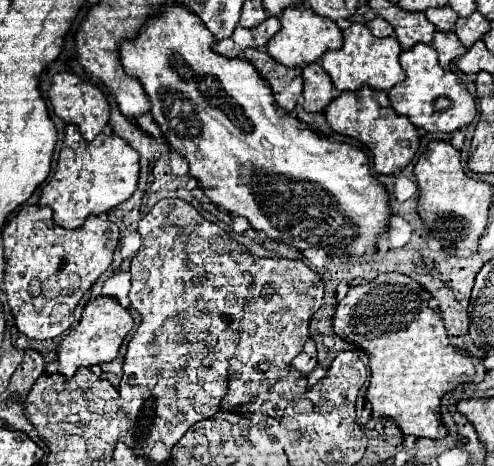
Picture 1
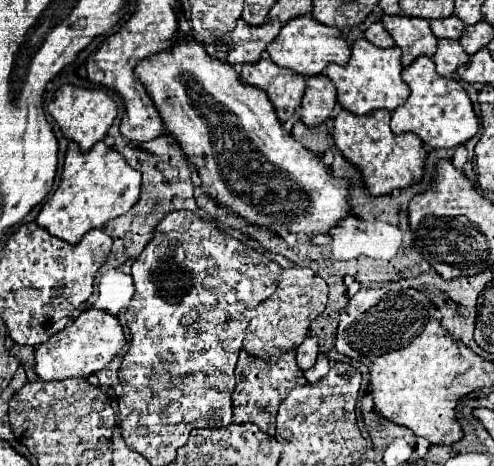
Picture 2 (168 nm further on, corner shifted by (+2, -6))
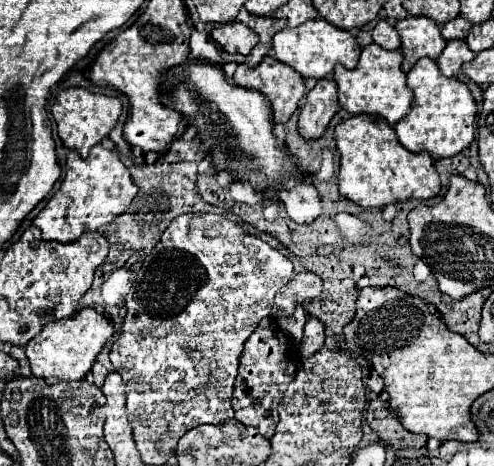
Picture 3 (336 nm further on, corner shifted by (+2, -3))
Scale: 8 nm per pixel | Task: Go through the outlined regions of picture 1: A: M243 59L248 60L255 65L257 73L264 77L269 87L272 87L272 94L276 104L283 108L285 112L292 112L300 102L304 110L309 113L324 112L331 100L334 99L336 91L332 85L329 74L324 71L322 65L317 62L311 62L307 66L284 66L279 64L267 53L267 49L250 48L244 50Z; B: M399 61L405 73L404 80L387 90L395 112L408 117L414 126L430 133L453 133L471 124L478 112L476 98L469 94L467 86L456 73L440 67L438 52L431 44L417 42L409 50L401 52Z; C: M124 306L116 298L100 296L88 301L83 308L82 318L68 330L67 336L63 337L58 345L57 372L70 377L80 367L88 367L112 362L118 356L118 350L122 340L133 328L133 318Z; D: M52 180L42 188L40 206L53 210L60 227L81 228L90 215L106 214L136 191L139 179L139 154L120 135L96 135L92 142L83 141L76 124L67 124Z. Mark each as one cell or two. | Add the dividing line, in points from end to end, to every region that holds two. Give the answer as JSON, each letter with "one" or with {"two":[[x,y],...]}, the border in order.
{"A":{"two":[[303,67],[301,69],[302,93],[300,101]]},"B":"one","C":"one","D":"one"}

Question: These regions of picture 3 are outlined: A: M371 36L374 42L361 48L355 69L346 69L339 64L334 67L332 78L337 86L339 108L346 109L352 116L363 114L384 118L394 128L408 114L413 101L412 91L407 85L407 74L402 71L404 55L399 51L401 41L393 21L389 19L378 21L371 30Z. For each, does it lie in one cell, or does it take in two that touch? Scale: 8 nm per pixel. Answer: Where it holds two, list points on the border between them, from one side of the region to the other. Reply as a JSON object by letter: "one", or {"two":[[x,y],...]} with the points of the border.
{"A":{"two":[[373,42],[386,49],[398,50]]}}

